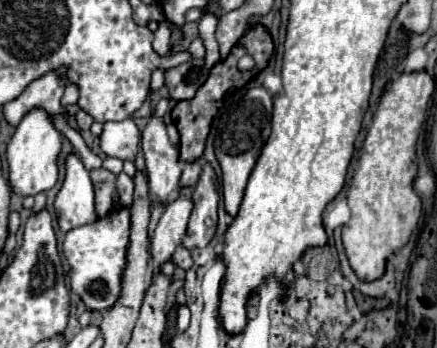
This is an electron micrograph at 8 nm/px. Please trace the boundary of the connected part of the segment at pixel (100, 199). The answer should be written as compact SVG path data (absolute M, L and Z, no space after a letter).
M91 169L91 181L95 185L95 209L99 217L105 217L113 207L113 191L117 177L107 169Z

